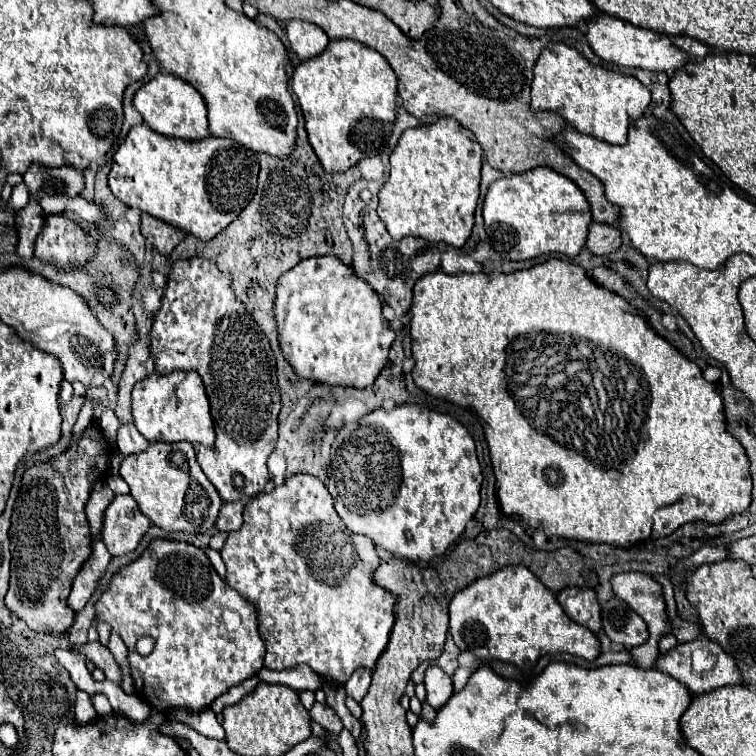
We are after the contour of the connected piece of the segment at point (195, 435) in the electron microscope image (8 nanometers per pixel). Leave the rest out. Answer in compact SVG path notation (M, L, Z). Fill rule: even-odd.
M173 371L169 375L149 375L139 381L131 393L131 411L133 423L139 433L153 441L189 441L205 447L213 447L215 429L209 409L209 399L205 393L205 385L197 371Z

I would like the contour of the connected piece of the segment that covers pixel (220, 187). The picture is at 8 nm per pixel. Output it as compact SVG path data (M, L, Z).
M147 123L131 127L127 139L121 143L113 157L113 167L109 173L109 187L115 197L119 197L125 205L141 209L165 223L179 227L185 233L199 237L201 241L213 239L219 231L223 231L231 221L239 217L239 213L249 205L257 187L259 163L257 155L231 139L207 137L201 141L183 141L175 137L165 137L155 133Z

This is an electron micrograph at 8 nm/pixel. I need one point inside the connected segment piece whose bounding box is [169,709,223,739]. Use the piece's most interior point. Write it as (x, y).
(205, 722)

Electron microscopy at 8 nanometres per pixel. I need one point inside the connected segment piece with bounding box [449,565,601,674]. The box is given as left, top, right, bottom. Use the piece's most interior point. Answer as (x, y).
(511, 616)

